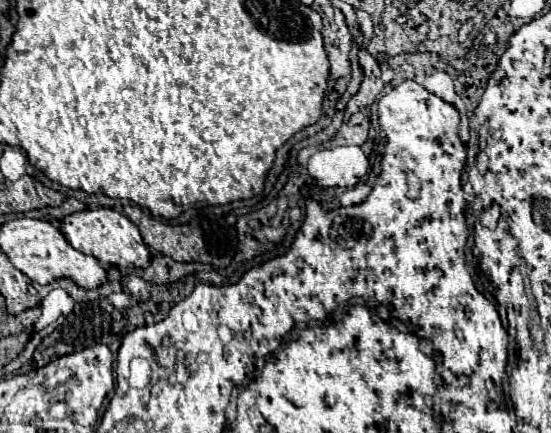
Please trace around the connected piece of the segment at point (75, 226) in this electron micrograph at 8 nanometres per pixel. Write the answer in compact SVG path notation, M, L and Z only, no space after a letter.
M96 207L96 209L84 209L80 213L72 213L72 215L64 217L62 233L74 249L78 249L86 255L92 255L106 265L140 267L140 269L146 269L150 265L152 255L150 255L148 245L144 245L138 227L126 215L122 215L114 209Z

